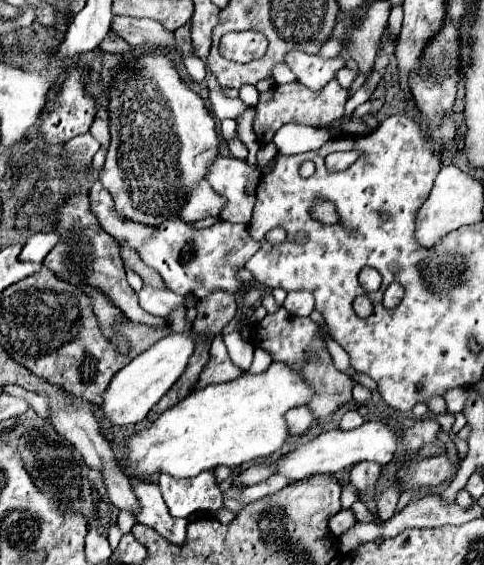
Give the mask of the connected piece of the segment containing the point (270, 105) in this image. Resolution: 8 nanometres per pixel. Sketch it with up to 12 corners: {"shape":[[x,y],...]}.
{"shape":[[299,81],[259,95],[255,133],[267,145],[279,127],[325,127],[343,117],[347,91]]}

